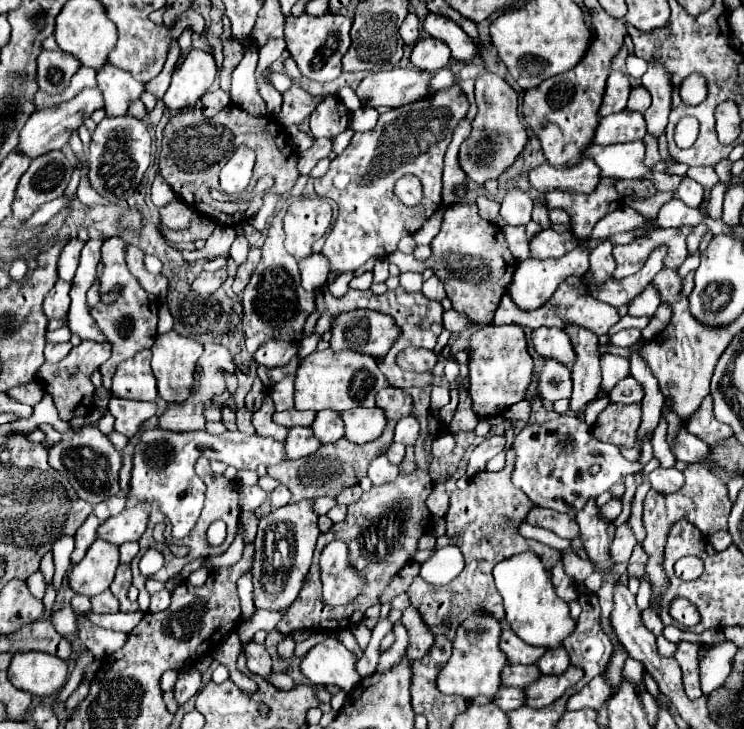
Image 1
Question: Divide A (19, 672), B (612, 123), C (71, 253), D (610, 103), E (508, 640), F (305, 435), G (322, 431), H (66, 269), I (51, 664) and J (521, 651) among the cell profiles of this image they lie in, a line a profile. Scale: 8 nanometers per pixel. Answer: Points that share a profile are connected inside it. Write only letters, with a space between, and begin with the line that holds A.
A I
B
C H
D
E J
F
G

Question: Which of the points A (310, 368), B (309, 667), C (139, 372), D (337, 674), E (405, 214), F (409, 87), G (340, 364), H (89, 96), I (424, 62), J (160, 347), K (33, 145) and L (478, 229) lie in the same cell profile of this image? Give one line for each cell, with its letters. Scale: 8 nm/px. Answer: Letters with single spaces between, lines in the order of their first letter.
A G
B D
C
E
F
H K
I
J
L

